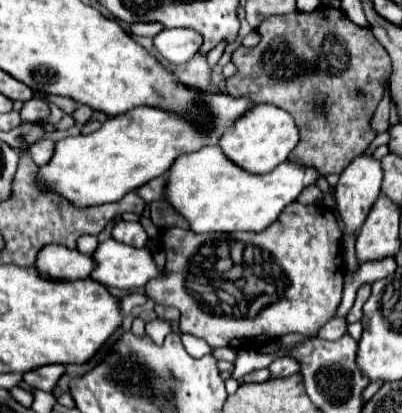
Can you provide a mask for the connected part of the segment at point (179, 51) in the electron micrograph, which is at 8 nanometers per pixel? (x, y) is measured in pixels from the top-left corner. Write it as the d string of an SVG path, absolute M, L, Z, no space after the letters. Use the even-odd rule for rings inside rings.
M173 28L173 30L161 30L153 38L153 44L167 62L183 64L197 54L201 46L201 36L189 28Z

